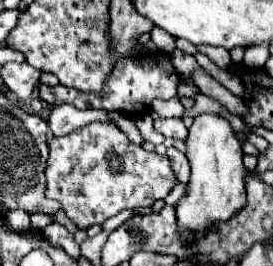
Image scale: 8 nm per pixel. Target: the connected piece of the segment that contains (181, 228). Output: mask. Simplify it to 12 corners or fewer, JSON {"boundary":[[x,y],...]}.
{"boundary":[[231,125],[189,127],[187,193],[175,203],[185,245],[245,207],[243,151]]}

